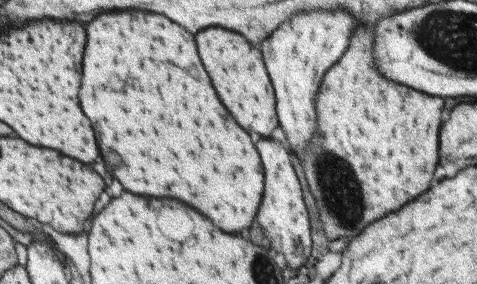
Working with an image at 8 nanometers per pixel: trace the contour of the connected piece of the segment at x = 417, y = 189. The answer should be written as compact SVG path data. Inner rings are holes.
M369 24L358 25L351 34L349 45L345 48L342 56L331 65L326 73L322 75L318 92L315 96L315 111L317 128L320 128L320 132L313 134L310 144L314 142L314 136L318 134L320 138L324 138L324 144L312 144L310 148L306 148L306 152L298 152L298 158L300 158L300 164L304 172L308 188L310 188L310 194L316 200L316 208L318 208L318 216L320 216L320 222L322 222L322 228L324 234L328 240L336 240L336 238L342 238L347 236L349 238L356 236L364 226L368 226L372 220L378 220L382 216L386 216L388 212L394 212L398 210L400 206L404 206L406 202L414 200L418 194L422 194L424 190L428 190L430 186L430 180L432 180L432 172L434 172L434 166L438 162L438 128L440 128L440 116L442 116L442 106L444 106L444 100L438 98L438 96L428 96L428 94L422 94L422 92L416 92L408 86L402 86L402 84L396 84L396 82L390 82L384 75L376 70L375 62L372 58L372 45L373 45L373 28Z

